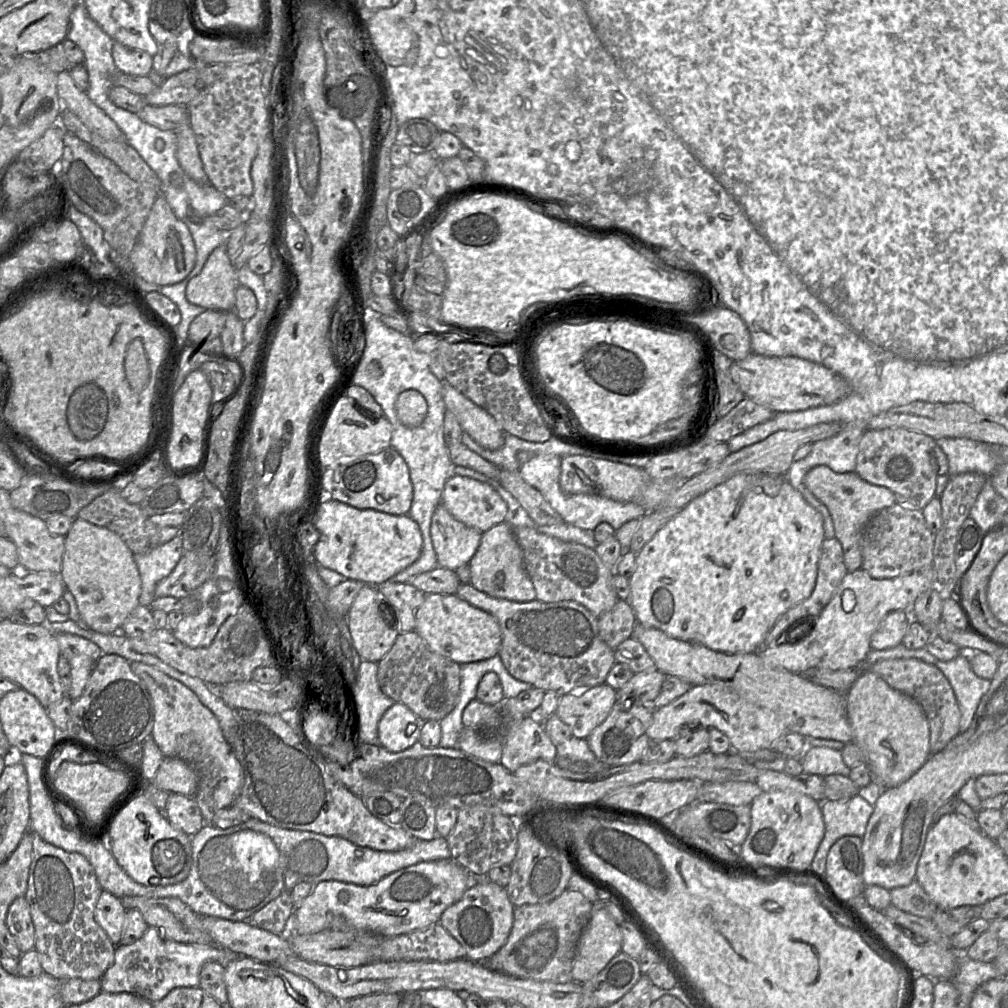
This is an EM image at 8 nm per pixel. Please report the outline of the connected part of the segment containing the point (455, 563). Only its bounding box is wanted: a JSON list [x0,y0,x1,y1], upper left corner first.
[431,504,482,571]

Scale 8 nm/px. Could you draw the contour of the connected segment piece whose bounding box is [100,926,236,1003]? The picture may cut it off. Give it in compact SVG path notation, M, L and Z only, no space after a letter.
M149 926L144 935L130 945L118 945L114 962L101 981L101 992L130 993L155 1003L178 987L199 987L200 970L206 962L225 965L235 954L215 944L188 944L164 939L155 927Z

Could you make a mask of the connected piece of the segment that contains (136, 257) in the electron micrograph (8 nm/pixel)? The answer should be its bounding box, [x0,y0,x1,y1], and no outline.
[129,195,196,286]

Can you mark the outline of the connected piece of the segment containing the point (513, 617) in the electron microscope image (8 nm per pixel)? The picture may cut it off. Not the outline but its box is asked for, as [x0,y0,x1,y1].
[456,584,616,696]

